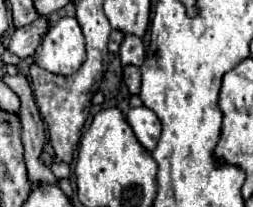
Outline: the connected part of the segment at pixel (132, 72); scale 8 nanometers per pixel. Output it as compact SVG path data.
M133 65L125 67L123 69L123 79L125 79L125 85L127 85L129 93L137 95L139 89L141 89L141 71L139 71L139 67L133 67Z

